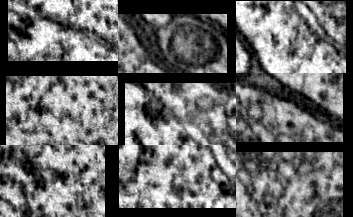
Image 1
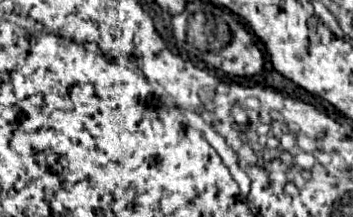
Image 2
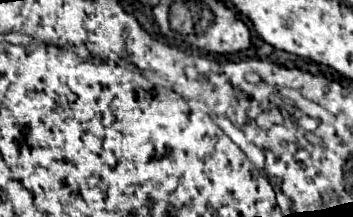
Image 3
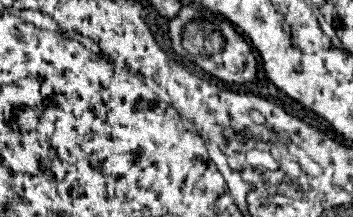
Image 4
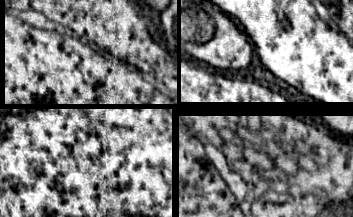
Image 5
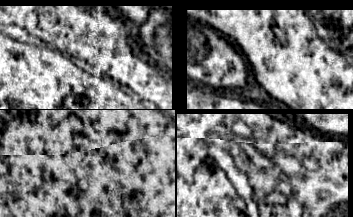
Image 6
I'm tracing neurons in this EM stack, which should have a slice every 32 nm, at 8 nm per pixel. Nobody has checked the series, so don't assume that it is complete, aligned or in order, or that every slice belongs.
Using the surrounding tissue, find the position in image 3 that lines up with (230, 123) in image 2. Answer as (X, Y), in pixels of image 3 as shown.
(231, 101)

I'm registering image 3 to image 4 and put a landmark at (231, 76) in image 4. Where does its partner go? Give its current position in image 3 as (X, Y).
(223, 48)

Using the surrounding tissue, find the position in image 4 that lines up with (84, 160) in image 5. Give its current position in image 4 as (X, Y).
(92, 160)

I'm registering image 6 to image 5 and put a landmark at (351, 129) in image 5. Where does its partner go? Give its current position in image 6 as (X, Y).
(336, 129)

